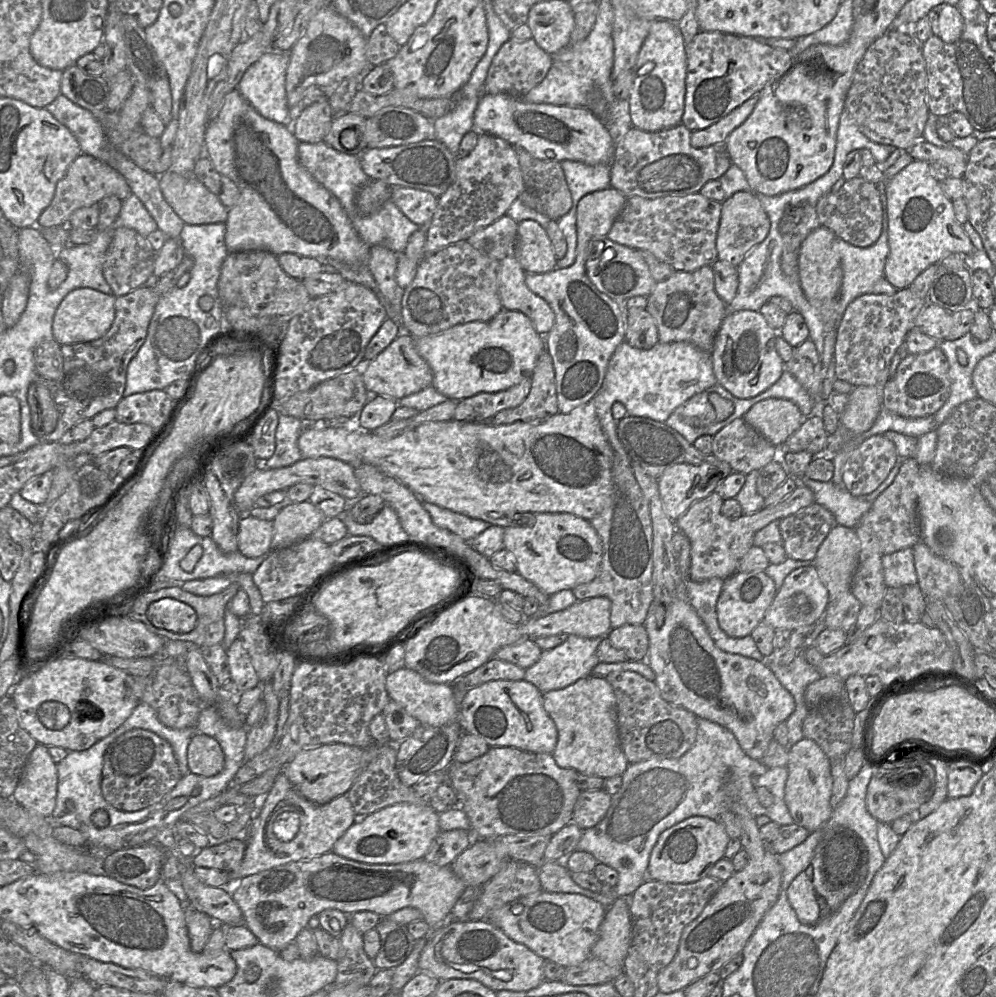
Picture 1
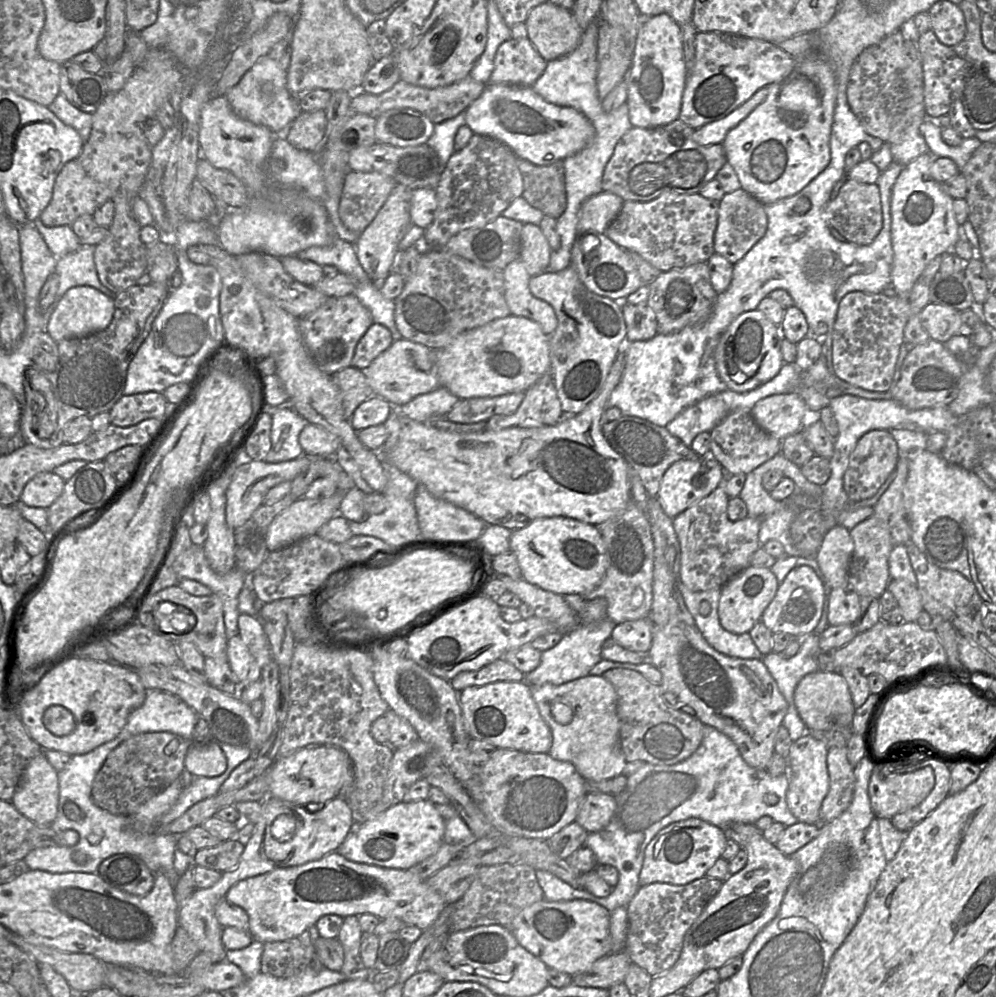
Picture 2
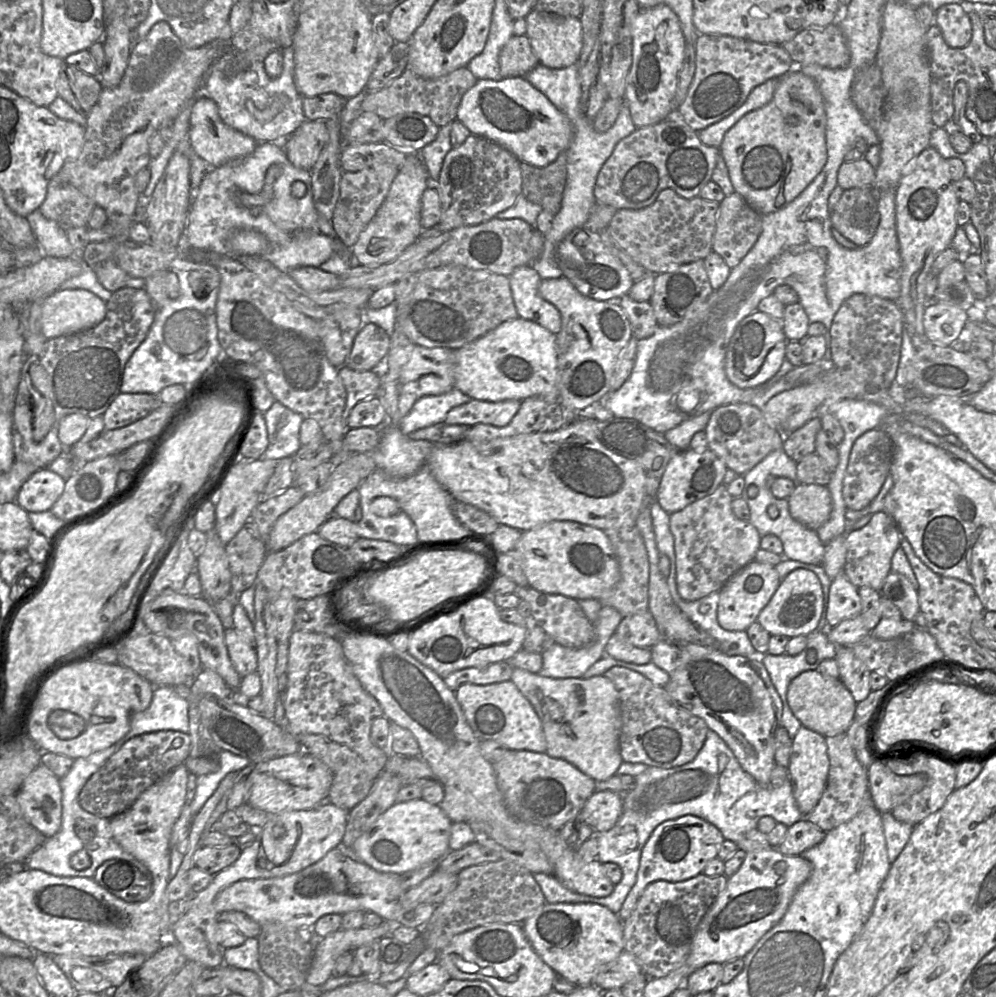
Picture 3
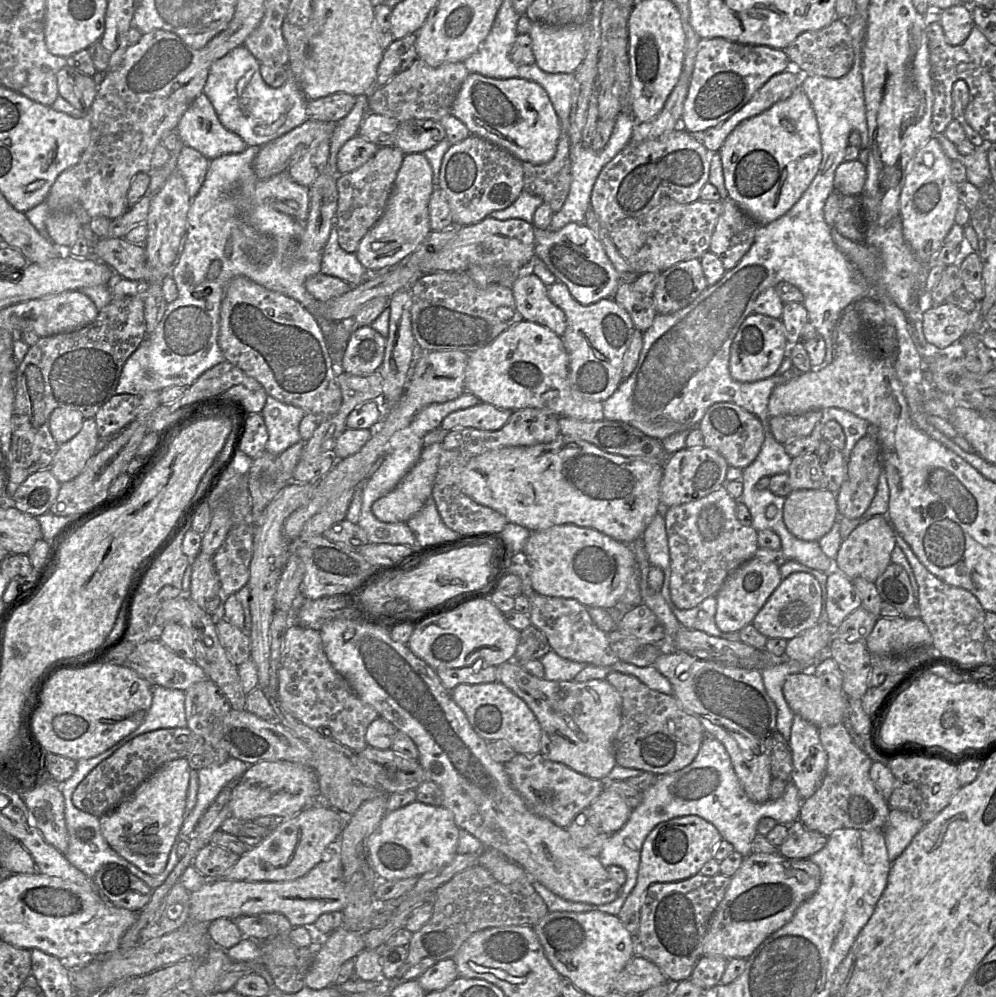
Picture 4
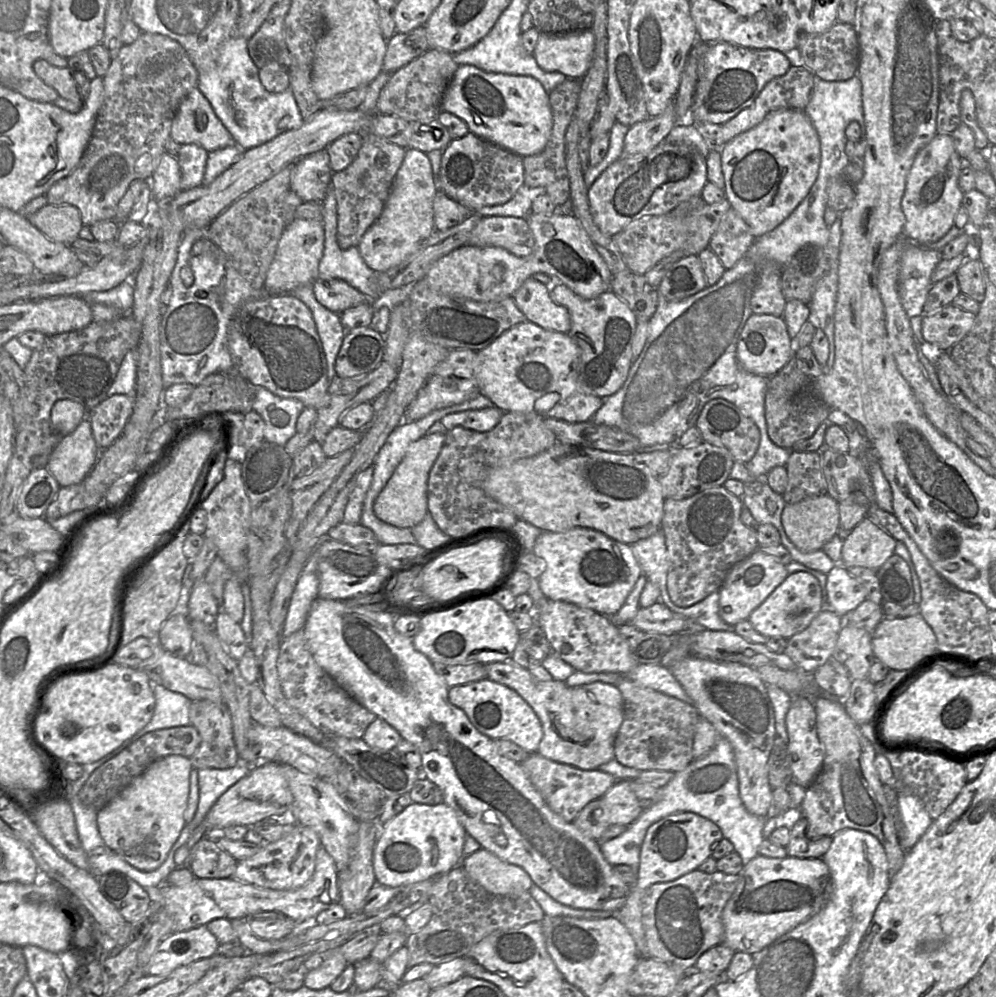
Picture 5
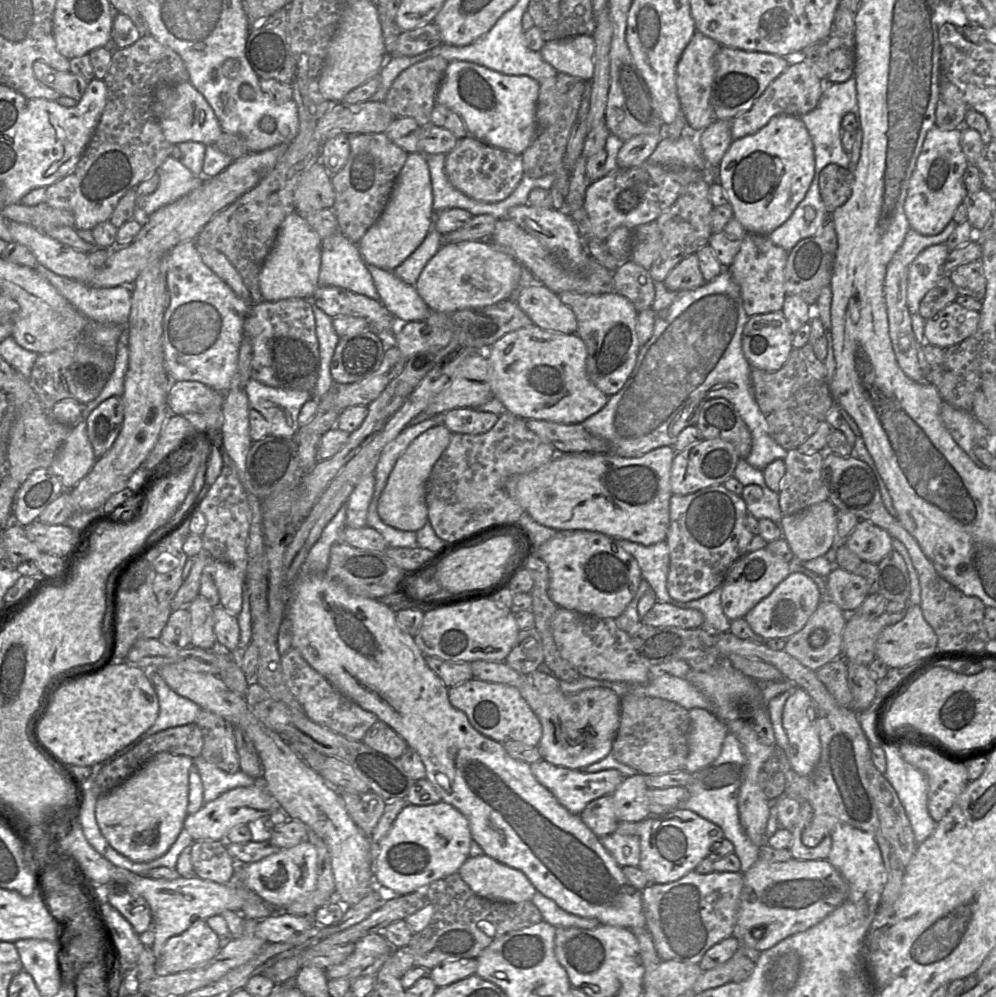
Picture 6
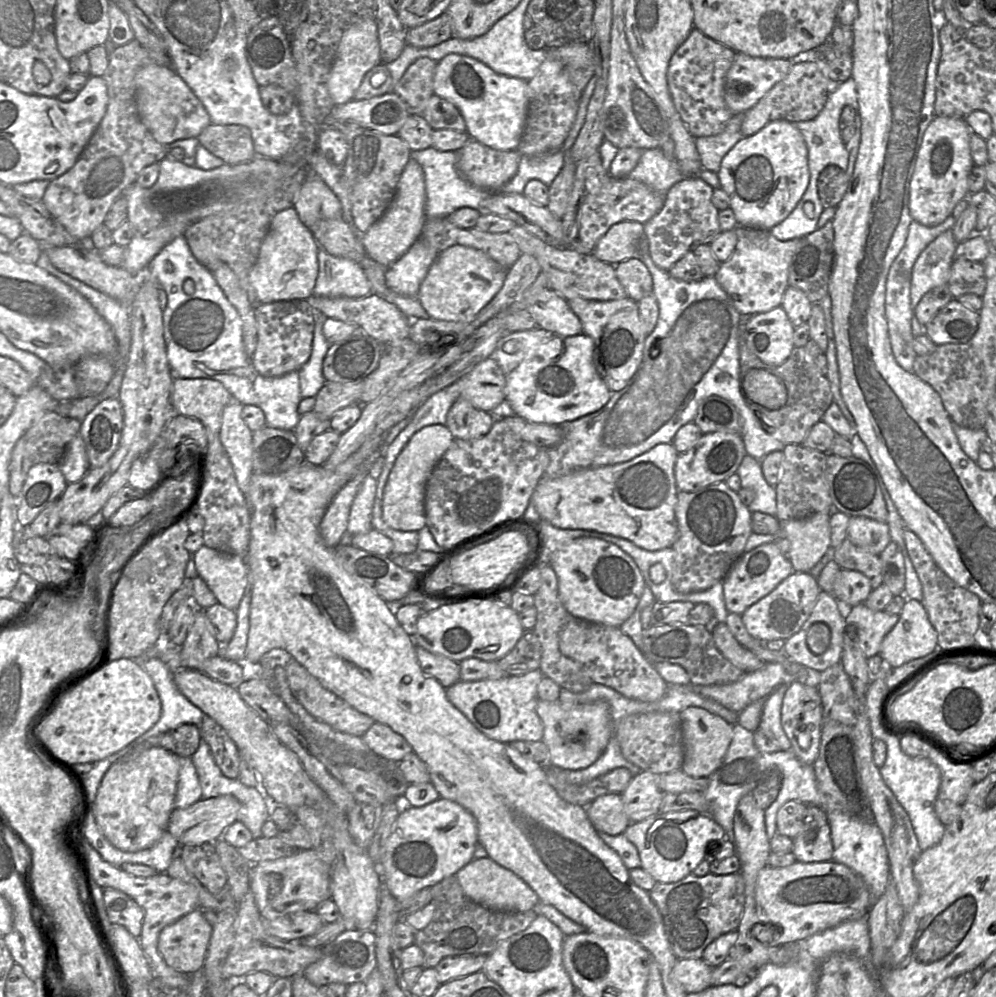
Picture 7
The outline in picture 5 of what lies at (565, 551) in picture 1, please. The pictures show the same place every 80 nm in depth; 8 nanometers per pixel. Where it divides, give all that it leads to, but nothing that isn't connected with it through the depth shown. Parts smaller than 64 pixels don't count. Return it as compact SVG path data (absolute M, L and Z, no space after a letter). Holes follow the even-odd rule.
M590 528L542 532L532 552L545 562L545 570L538 581L547 599L572 603L605 616L619 611L642 574L630 545Z

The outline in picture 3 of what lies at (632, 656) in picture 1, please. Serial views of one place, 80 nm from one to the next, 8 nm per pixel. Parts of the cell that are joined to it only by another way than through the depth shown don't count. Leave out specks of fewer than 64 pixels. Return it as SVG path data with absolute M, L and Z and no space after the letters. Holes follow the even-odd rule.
M649 610L624 617L615 634L632 646L649 649L662 638Z

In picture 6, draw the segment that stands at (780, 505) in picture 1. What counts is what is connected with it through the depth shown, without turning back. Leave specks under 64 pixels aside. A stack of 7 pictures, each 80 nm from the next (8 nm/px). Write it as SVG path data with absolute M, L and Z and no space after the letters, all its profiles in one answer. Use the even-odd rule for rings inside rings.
M723 484L670 498L666 542L670 550L669 595L680 602L699 599L720 587L727 570L745 553L754 534L746 527L746 502Z

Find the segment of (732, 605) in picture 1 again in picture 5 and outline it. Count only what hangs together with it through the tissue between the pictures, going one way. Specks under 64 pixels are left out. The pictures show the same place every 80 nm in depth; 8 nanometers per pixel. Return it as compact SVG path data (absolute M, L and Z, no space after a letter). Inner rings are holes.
M758 548L754 555L742 563L735 564L727 573L719 592L719 615L732 626L747 620L755 610L788 576L786 565L774 557L762 553Z

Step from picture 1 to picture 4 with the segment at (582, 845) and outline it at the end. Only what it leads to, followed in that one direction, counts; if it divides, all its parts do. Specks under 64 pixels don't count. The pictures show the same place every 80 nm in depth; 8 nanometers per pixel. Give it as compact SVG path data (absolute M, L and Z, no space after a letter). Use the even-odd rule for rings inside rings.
M706 736L701 748L691 764L683 769L658 776L656 782L643 792L641 803L632 809L630 817L622 829L613 833L604 845L599 860L608 868L620 866L626 873L626 881L616 900L609 904L597 905L596 910L617 916L636 885L641 861L642 846L649 833L660 823L673 818L697 815L712 823L722 839L728 841L743 857L752 853L752 842L757 826L762 818L773 818L778 824L791 825L799 820L803 799L796 785L788 781L784 795L764 803L750 800L744 792L733 768L725 746L716 738Z

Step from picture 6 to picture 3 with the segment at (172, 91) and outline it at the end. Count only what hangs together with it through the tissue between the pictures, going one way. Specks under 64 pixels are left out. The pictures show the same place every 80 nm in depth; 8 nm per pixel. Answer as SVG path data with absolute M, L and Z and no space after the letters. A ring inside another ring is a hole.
M204 93L193 101L189 120L189 142L191 149L209 167L218 167L228 161L242 159L250 155L258 144L252 137L228 126L219 115L217 104Z

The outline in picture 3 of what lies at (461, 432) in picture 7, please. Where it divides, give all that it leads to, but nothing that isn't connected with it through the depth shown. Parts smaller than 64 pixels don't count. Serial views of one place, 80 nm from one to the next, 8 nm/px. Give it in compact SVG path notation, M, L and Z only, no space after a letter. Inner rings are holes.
M471 399L448 411L445 420L449 425L467 425L485 423L502 427L507 425L520 407L521 400L506 399L486 401Z

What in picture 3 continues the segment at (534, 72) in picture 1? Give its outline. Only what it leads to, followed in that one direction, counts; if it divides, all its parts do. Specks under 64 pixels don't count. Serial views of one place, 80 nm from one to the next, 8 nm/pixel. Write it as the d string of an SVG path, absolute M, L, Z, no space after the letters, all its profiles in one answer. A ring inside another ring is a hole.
M526 35L513 36L502 48L499 56L502 78L525 77L539 65Z

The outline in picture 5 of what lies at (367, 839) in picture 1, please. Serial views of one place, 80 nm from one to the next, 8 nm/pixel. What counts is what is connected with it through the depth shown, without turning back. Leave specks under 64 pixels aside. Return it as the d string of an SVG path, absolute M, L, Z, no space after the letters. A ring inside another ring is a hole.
M446 803L409 804L384 826L380 826L373 855L376 883L402 888L451 871L464 858L466 835L467 831L456 812Z

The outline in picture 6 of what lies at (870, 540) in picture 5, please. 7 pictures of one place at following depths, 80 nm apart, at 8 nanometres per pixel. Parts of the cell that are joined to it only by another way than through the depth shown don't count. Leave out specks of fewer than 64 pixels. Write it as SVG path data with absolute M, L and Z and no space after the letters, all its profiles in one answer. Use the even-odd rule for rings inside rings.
M860 520L844 540L849 550L861 560L879 564L893 549L889 533L867 520Z

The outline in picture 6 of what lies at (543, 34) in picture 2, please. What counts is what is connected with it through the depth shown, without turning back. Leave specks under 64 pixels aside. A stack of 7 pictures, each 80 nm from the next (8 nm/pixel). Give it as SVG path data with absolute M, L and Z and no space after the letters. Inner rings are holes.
M578 35L562 40L545 42L539 51L543 60L558 73L591 81L594 71L594 39Z

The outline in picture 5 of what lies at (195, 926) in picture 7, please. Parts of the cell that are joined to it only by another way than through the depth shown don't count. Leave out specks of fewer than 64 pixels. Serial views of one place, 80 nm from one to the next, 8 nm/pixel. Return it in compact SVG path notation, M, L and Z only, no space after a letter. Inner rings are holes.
M205 925L172 933L161 941L142 973L166 975L179 966L215 955L221 946Z

